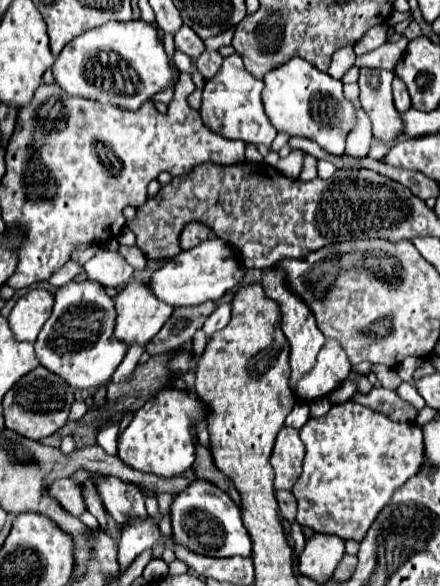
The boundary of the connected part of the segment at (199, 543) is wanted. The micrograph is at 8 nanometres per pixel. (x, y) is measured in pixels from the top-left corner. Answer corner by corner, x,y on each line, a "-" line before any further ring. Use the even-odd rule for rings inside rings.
197,479
193,487
177,495
171,503
171,519
175,539
195,553
209,557
251,557
251,535
241,521
241,509
231,501
227,493
209,481

